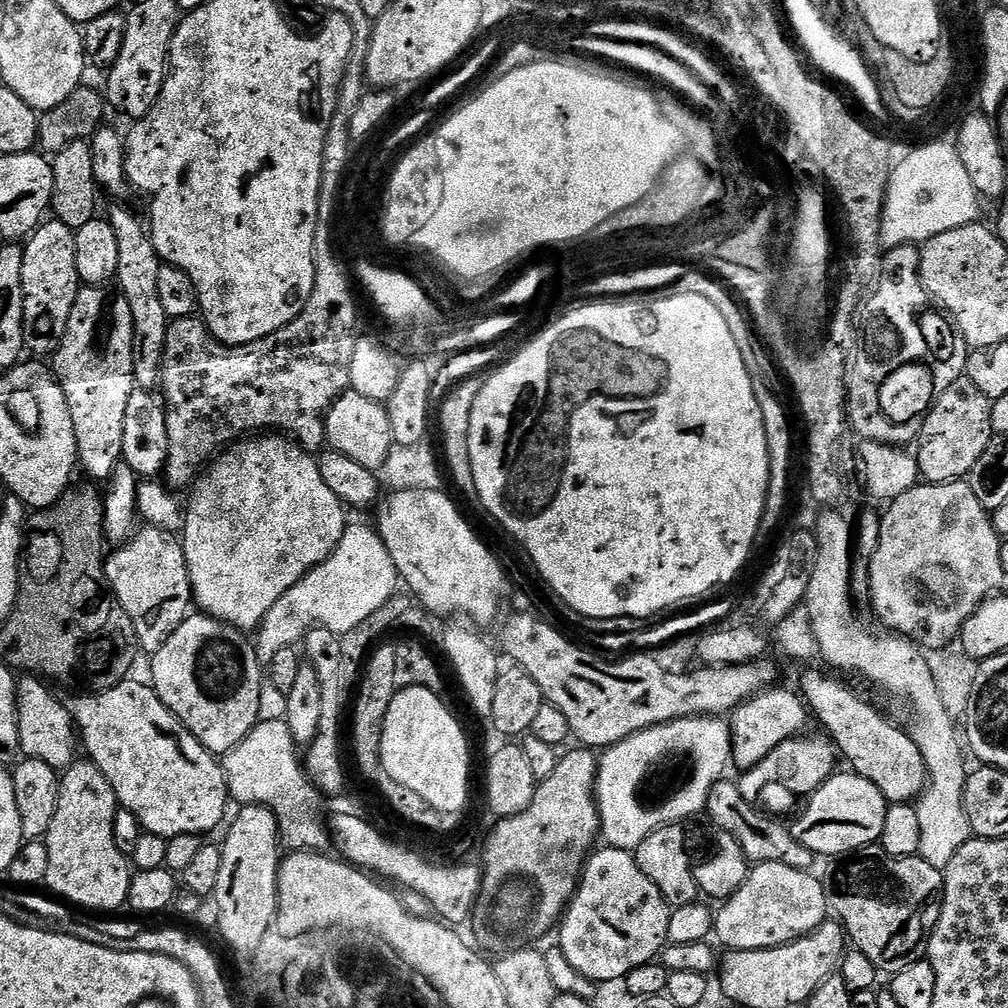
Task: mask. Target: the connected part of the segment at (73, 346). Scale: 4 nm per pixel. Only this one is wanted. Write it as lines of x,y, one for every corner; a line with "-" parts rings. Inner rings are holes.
84,286
81,287
78,298
74,302
74,310
70,310
70,322
66,326
66,334
62,338
59,350
54,354
54,375
56,381
62,386
62,390
66,394
66,402
70,410
70,418
74,422
74,434
76,435
76,450
77,459
81,469
88,472
89,479
96,482
101,482
108,477
108,479
115,473
115,469
122,460
123,448
123,420
126,418
127,403
134,389
137,387
136,383
136,331
134,330
134,318
130,314
130,302
126,302
126,298
118,290
111,292
111,287
108,286

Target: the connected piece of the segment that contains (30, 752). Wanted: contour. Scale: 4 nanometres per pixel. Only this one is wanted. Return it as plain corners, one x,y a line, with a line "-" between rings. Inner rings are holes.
20,676
16,685
19,751
27,759
46,762
57,770
67,770
77,759
78,729
72,719
72,713
68,711
65,703
62,700
56,700
51,690
43,684
45,681
40,680
35,680
32,676

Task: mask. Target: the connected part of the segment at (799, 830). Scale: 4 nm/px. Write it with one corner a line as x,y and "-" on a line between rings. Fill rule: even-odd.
845,771
841,776
839,774
829,776
828,780
811,794
808,800
810,802
805,806
804,813
797,818
796,824
791,825
794,838
798,838
802,846
806,846
820,858
824,856
844,858
853,852
859,852
861,848
875,845
882,834
882,826
886,826
889,802
885,800
882,790
878,790
878,786
872,781
857,775
856,772

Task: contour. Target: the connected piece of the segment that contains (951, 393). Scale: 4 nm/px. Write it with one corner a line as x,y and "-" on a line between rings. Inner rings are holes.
967,378
946,386
920,425
914,458
920,467
920,475
930,484
949,484
964,480
968,471
982,458
982,450
993,438
992,401
982,394
974,382
-
917,447
917,448
916,448

